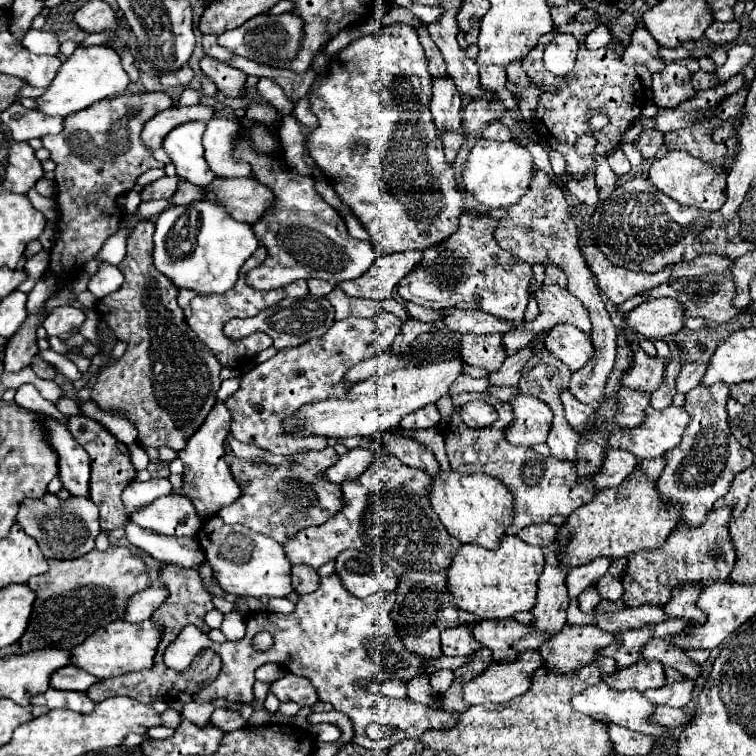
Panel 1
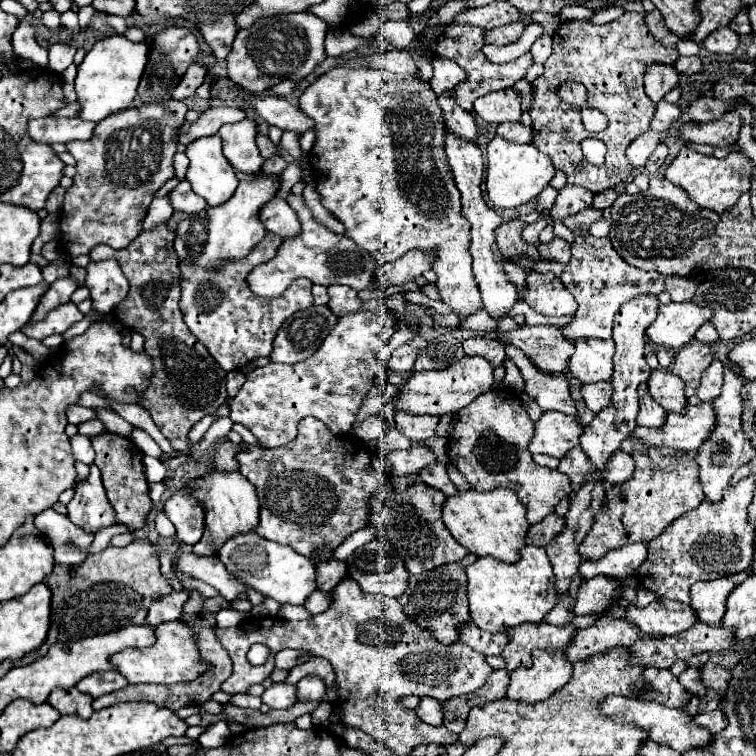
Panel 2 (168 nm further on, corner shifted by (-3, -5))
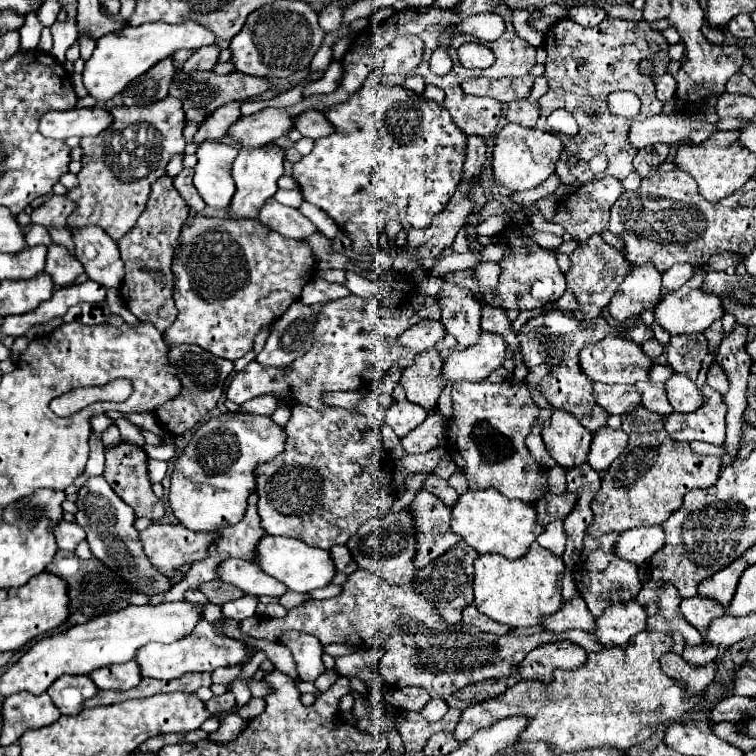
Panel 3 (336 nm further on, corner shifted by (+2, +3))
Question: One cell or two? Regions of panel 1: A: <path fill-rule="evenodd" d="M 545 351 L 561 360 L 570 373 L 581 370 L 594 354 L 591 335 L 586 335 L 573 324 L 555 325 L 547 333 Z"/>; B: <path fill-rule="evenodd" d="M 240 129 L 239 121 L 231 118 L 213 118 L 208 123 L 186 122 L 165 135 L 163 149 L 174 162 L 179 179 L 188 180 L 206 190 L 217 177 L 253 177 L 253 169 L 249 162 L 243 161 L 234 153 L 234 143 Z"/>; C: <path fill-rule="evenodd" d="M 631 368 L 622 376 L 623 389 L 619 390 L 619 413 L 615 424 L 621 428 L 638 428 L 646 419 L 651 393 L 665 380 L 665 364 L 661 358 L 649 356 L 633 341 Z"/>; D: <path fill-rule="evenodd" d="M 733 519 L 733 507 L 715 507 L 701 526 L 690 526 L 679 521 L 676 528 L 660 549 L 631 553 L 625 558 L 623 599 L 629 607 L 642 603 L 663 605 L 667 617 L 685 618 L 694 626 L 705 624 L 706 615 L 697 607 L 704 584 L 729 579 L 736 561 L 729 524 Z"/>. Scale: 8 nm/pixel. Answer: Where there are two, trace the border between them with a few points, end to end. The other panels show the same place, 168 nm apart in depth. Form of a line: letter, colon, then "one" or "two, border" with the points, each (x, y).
A: one
B: two, border (207, 123), (202, 134), (204, 157), (206, 164), (217, 176)
C: two, border (623, 387), (629, 386), (650, 393)
D: two, border (703, 584), (689, 583), (677, 585), (671, 591), (671, 598), (663, 605)

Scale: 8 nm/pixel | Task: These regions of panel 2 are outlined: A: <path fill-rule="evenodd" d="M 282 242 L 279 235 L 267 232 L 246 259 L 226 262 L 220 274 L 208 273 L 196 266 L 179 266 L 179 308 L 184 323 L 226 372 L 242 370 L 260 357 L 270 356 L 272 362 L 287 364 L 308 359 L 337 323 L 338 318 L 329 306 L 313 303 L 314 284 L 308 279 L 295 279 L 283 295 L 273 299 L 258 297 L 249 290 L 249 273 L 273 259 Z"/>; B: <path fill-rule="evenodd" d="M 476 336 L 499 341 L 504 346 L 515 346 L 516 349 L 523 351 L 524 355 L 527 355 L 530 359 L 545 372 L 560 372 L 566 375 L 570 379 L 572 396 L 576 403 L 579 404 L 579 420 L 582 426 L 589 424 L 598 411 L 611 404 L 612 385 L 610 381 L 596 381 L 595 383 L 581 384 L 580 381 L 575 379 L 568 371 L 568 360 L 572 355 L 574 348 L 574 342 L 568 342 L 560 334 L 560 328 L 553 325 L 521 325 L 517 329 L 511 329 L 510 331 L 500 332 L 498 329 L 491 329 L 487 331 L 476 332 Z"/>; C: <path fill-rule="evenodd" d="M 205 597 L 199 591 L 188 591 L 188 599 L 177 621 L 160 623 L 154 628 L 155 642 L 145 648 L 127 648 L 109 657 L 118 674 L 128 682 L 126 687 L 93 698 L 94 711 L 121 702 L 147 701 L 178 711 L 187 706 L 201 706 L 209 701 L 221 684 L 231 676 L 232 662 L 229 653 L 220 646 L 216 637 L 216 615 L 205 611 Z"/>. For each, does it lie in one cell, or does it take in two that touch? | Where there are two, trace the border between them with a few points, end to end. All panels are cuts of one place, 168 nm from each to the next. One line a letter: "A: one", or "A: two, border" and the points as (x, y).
A: two, border (314, 304), (306, 309), (296, 310), (280, 324), (274, 336), (270, 355)
B: two, border (581, 384), (579, 396), (582, 399), (582, 403), (595, 413)
C: two, border (179, 620), (193, 634), (199, 658), (207, 667), (192, 680), (172, 684), (128, 684)

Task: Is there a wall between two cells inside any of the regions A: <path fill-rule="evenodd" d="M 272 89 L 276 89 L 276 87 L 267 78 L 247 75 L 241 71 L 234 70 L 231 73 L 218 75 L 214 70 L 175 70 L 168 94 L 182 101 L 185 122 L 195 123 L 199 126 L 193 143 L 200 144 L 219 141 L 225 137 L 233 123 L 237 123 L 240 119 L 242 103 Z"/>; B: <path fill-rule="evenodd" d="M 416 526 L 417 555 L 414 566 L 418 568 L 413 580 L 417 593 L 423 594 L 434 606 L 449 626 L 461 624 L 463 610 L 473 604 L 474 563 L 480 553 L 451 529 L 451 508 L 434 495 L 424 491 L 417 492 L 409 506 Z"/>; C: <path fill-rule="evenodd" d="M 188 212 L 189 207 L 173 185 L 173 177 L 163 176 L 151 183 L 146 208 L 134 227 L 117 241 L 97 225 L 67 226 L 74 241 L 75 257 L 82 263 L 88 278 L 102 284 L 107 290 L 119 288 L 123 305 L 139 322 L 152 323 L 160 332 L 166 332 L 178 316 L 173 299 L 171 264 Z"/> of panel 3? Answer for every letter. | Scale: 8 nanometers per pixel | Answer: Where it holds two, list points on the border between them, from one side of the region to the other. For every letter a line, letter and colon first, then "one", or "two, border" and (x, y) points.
A: two, border (243, 101), (234, 100), (219, 106), (200, 126)
B: two, border (460, 540), (439, 555), (418, 569)
C: two, border (117, 241), (117, 247), (124, 268), (123, 278), (119, 287)

